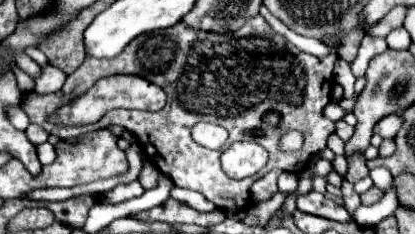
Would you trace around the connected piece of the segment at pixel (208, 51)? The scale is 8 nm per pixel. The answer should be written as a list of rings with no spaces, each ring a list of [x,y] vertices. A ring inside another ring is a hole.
[[[254,16],[246,20],[246,28],[226,34],[226,42],[222,44],[222,34],[194,30],[186,22],[178,22],[170,26],[170,32],[146,32],[136,36],[124,52],[110,60],[96,60],[86,54],[82,66],[68,76],[60,92],[54,94],[38,94],[26,92],[20,108],[28,114],[32,124],[38,124],[48,134],[58,136],[62,140],[76,138],[80,134],[102,130],[114,124],[124,126],[126,130],[136,134],[138,146],[146,152],[146,158],[152,164],[172,178],[172,182],[180,188],[198,190],[218,208],[248,204],[248,190],[254,180],[268,174],[272,168],[282,168],[288,172],[298,172],[308,166],[312,156],[326,148],[328,136],[334,132],[334,122],[324,116],[324,108],[330,102],[332,94],[332,68],[334,68],[334,46],[332,36],[324,38],[324,44],[330,48],[328,56],[312,56],[302,52],[290,44],[284,36],[274,32],[270,24],[262,16]],[[112,74],[136,74],[142,76],[164,92],[168,92],[168,102],[160,112],[138,112],[138,110],[114,110],[108,112],[98,124],[90,128],[54,128],[54,124],[46,124],[46,116],[60,108],[60,104],[68,104],[78,98],[82,92],[92,88],[100,78]],[[266,112],[278,112],[280,122],[268,124],[264,122]],[[198,122],[214,122],[224,126],[230,132],[230,144],[238,140],[254,140],[268,152],[268,164],[254,176],[232,180],[220,168],[220,152],[206,150],[198,146],[190,138],[190,130]],[[298,130],[304,136],[304,144],[300,150],[282,152],[280,138],[282,134]]]

